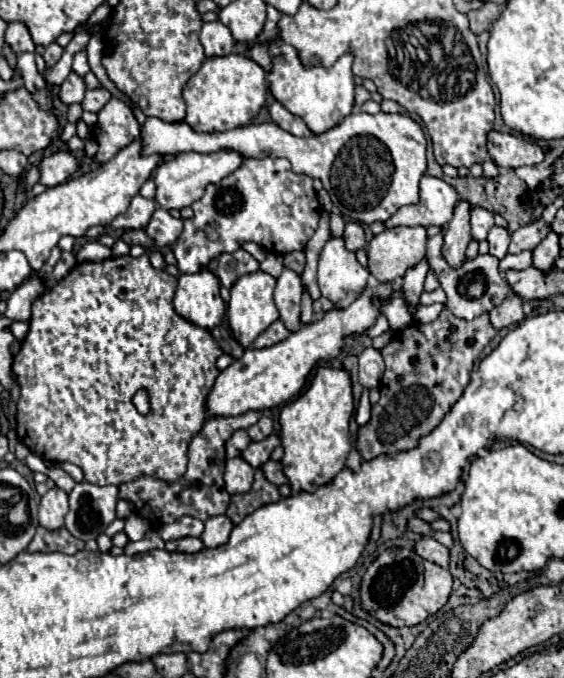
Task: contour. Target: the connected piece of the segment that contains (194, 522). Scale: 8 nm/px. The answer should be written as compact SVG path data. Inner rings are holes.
M183 516L171 524L165 524L157 530L157 534L167 542L167 540L177 540L185 536L201 536L203 532L203 522L193 518L193 516Z

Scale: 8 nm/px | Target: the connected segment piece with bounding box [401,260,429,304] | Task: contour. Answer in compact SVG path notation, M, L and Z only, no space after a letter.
M421 260L413 270L407 270L405 278L401 280L401 288L403 288L403 294L405 294L405 300L409 304L417 304L419 302L419 296L423 292L423 280L427 276L427 270L429 266L425 266L425 260Z

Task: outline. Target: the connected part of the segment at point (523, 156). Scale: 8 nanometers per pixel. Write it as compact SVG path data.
M491 130L487 138L487 148L495 164L505 166L505 168L535 166L545 160L543 150L521 134L507 134L507 132Z

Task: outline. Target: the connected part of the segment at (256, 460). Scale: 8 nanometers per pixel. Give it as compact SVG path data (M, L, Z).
M269 436L269 438L265 438L265 440L261 440L261 442L251 442L245 450L243 450L243 454L241 454L241 458L245 460L245 462L249 462L253 468L261 468L269 458L271 458L271 452L273 452L273 448L279 444L279 438L277 436Z

